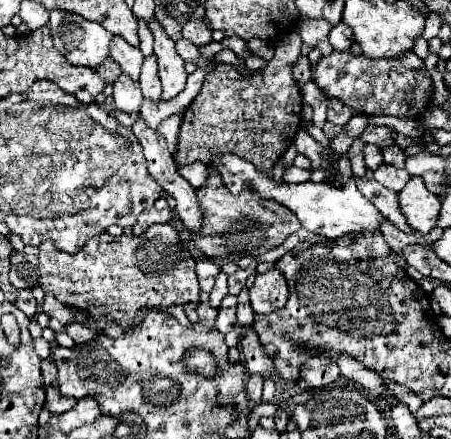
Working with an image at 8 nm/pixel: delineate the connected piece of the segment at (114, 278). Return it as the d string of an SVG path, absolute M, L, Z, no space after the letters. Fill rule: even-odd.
M152 224L144 234L122 234L122 236L110 236L108 232L102 232L94 238L90 238L84 248L78 254L66 254L60 252L54 242L42 242L38 246L38 282L44 288L44 292L52 292L64 306L82 310L86 318L94 320L96 328L94 332L104 332L110 324L118 324L120 328L132 328L136 324L136 316L142 308L170 308L176 304L198 304L200 300L200 286L196 276L196 260L182 242L178 230L170 224Z

